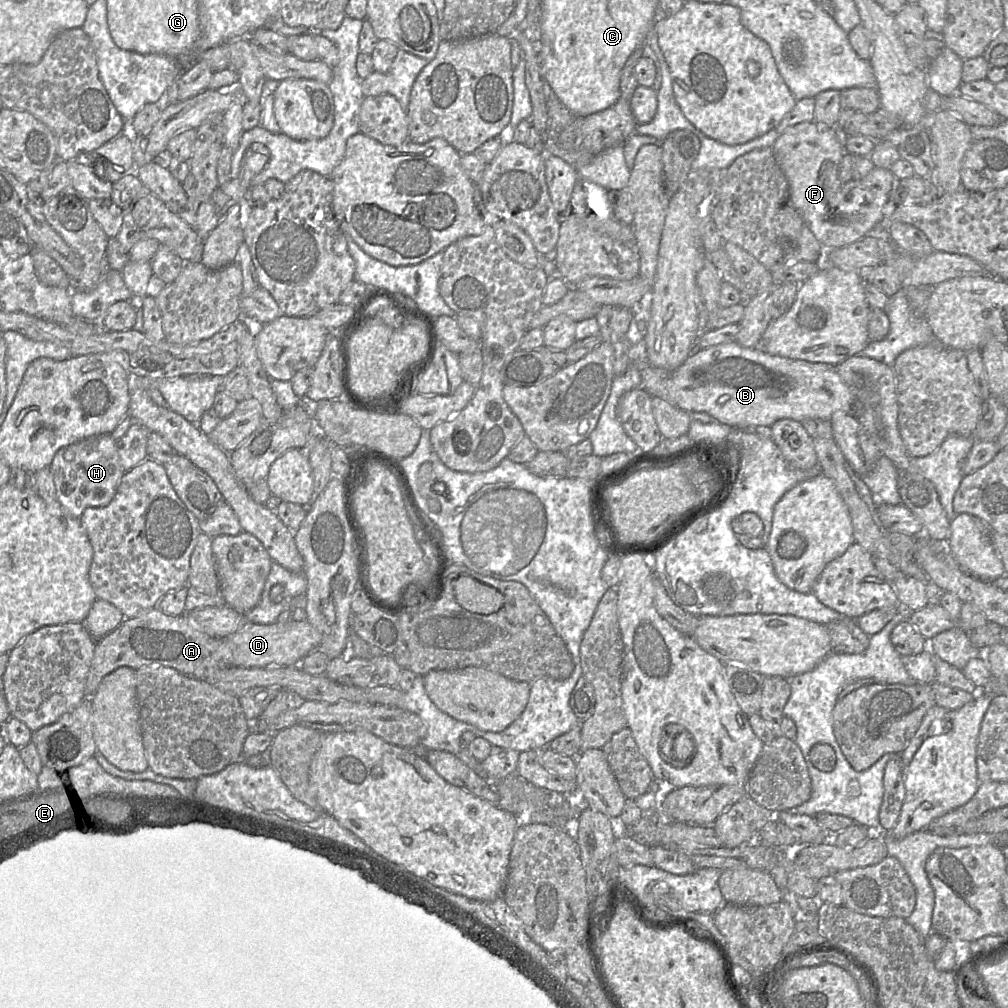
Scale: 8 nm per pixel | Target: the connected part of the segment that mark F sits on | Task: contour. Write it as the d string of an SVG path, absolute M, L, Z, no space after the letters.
M812 122L787 127L772 146L775 160L785 175L792 206L821 245L843 248L873 230L886 215L885 206L856 204L846 198L839 167L846 151L838 129Z

